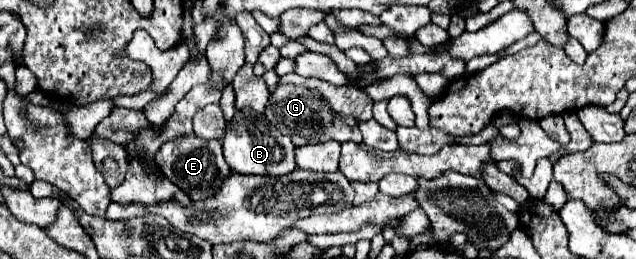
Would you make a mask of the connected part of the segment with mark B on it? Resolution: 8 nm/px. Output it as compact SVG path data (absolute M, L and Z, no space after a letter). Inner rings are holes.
M236 111L226 125L226 135L222 139L224 157L232 171L244 175L288 175L296 169L294 145L276 127L268 127L266 115L256 115L254 111Z

